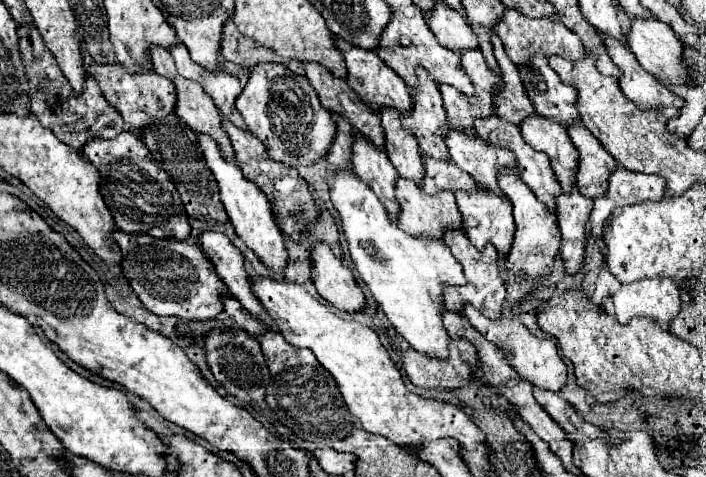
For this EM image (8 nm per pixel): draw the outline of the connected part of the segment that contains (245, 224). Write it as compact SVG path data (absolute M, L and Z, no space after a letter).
M198 137L198 141L200 141L200 147L204 151L206 163L208 163L208 167L212 169L212 173L214 173L214 177L218 181L220 199L224 203L224 209L228 213L230 223L234 225L236 235L242 239L242 243L248 249L252 249L256 253L256 257L266 267L270 267L276 273L282 273L284 267L286 267L286 261L288 261L288 253L286 253L282 233L280 233L280 229L278 229L278 225L274 221L274 215L272 215L272 209L270 209L270 203L268 203L266 195L242 175L238 165L232 165L232 163L224 161L220 157L220 149L216 149L216 143L210 137Z

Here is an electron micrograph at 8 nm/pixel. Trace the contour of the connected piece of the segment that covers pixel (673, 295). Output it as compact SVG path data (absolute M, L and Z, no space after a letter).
M644 279L632 285L620 285L612 295L616 319L628 325L634 317L654 319L658 325L668 327L680 313L680 291L668 279Z

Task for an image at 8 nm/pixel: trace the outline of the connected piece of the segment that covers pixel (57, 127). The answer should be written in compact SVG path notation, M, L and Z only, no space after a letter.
M34 25L18 27L18 37L20 37L22 59L24 59L22 63L30 83L32 113L40 119L40 123L44 123L46 129L50 129L56 137L60 137L62 143L72 147L76 153L80 153L84 143L90 139L114 139L118 133L122 133L124 121L120 121L120 115L116 113L116 109L112 109L112 105L104 101L104 95L100 93L100 87L96 85L96 81L92 81L92 77L86 81L84 93L74 95L54 55L44 45L38 29Z

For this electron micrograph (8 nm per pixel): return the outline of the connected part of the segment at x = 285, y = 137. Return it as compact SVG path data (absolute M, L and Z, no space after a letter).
M264 63L254 67L248 85L236 99L236 109L244 117L248 129L260 137L268 157L290 167L302 167L320 161L328 155L336 137L336 123L320 105L314 87L306 77L294 75L284 65Z

